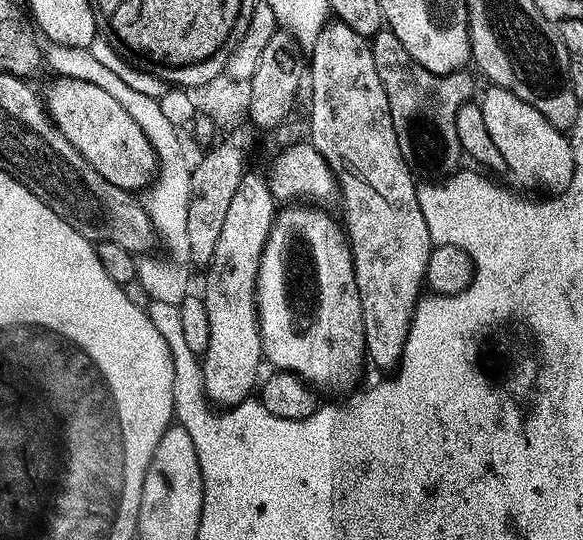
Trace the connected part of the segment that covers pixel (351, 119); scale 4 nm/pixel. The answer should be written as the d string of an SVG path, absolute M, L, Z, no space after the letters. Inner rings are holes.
M327 22L317 38L312 42L314 48L308 52L308 86L310 82L310 136L309 143L330 163L330 169L338 179L340 189L340 209L342 208L341 223L344 225L344 235L350 246L350 257L354 259L354 276L358 281L358 293L360 294L360 306L362 307L362 325L364 326L364 342L366 343L366 355L369 363L374 363L378 368L397 369L398 363L404 354L404 342L408 338L410 323L414 317L414 310L418 306L420 293L424 288L426 271L430 265L430 253L432 245L428 234L428 222L424 222L424 214L420 214L420 202L418 201L418 188L414 179L415 173L408 167L402 158L400 146L390 137L393 137L392 114L388 110L388 94L384 94L384 82L380 82L380 74L376 74L376 62L374 61L374 48L371 41L339 22Z

